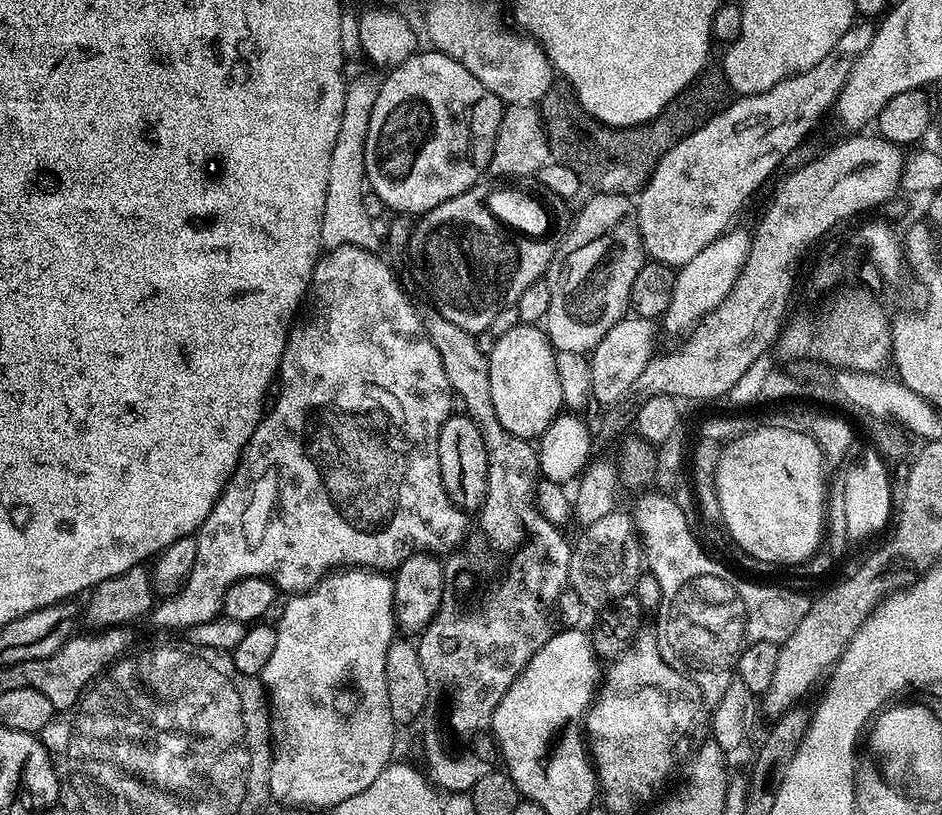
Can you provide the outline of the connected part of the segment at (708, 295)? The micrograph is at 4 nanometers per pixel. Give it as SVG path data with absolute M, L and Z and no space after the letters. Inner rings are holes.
M733 226L723 236L710 242L710 246L702 250L702 254L697 254L696 257L690 258L690 262L681 266L676 272L674 298L670 298L670 306L663 319L668 322L677 320L684 334L692 332L699 321L710 314L730 294L750 254L752 235L753 233L748 228L746 230Z

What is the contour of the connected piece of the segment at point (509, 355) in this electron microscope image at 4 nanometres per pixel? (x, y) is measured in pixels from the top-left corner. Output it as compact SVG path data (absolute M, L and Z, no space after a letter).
M516 324L514 330L506 330L506 334L495 337L492 352L487 353L490 370L490 395L494 398L494 411L498 413L498 422L523 440L535 441L550 426L555 416L561 415L564 408L562 386L556 369L556 352L548 341L548 334L543 327L535 324Z

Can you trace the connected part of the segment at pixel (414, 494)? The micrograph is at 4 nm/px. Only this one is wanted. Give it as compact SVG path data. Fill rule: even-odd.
M338 246L337 248L327 249L316 262L316 269L312 275L312 283L308 285L308 294L302 305L302 311L297 315L293 325L288 330L288 341L284 347L282 354L282 362L278 373L280 383L280 397L278 402L274 402L274 406L267 409L266 415L261 419L260 425L254 430L254 434L246 442L243 454L240 455L240 461L236 463L236 469L232 472L232 476L228 480L228 485L224 491L220 493L220 497L216 500L216 505L210 510L210 514L206 518L206 522L201 526L196 536L196 545L198 546L198 554L194 558L194 566L190 570L188 577L184 579L184 584L175 592L165 595L164 600L155 605L150 613L152 624L156 628L169 628L170 631L176 632L172 634L180 634L185 630L191 630L199 626L199 624L213 623L221 615L224 607L224 595L226 590L230 590L230 586L234 586L234 582L238 582L247 576L267 576L281 593L299 594L301 592L309 592L312 587L319 584L329 572L339 569L341 566L355 566L358 568L371 568L373 570L392 570L403 563L404 560L410 558L416 552L429 552L433 554L444 554L452 548L464 536L464 531L468 528L468 520L465 509L462 509L448 497L446 486L442 484L442 470L440 469L440 459L438 458L438 434L442 430L442 426L447 422L449 416L453 415L452 400L454 404L454 393L450 382L446 378L446 370L442 370L442 358L438 358L438 350L434 350L434 342L430 342L427 332L424 331L424 322L421 313L416 313L414 305L408 301L406 293L400 289L400 284L396 281L396 276L392 273L392 268L383 260L382 257L376 256L375 251L367 248L359 248L358 246Z

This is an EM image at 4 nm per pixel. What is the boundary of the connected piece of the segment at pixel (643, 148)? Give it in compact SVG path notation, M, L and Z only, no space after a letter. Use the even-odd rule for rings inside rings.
M708 70L679 92L650 122L636 124L632 128L609 128L586 114L571 91L563 91L552 87L538 105L551 159L562 166L570 166L570 170L578 174L581 185L588 187L589 184L593 193L621 194L639 193L654 174L660 159L677 142L691 132L697 132L707 120L724 111L734 96L728 79L719 71Z

